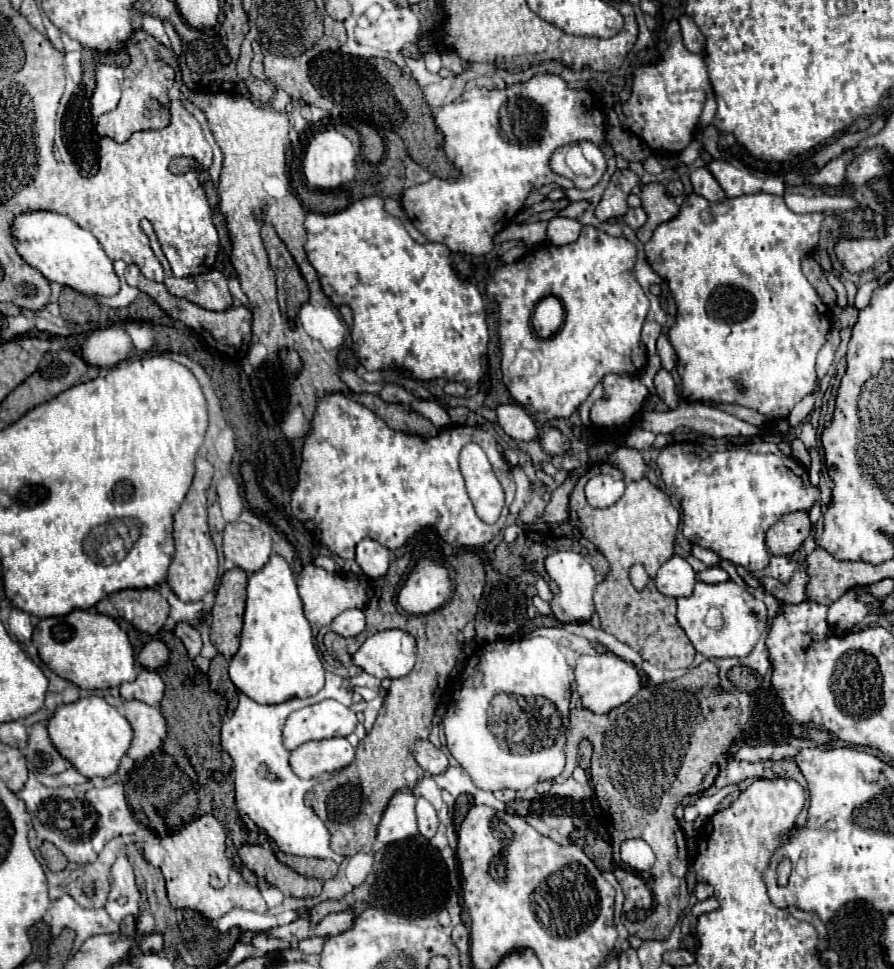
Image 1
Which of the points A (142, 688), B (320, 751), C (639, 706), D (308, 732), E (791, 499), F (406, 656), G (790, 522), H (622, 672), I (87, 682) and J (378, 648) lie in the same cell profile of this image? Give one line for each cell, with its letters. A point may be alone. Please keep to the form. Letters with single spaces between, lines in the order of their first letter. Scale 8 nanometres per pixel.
A
B
C
D
E
F J
G
H
I

